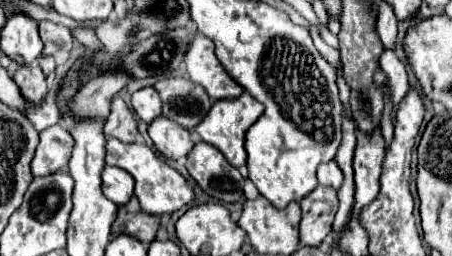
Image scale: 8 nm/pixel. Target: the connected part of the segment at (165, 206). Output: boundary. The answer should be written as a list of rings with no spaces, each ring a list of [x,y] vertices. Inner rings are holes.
[[[109,139],[105,161],[107,161],[107,165],[113,165],[113,167],[119,167],[119,169],[125,169],[127,173],[131,173],[131,177],[135,179],[135,195],[145,213],[151,213],[151,215],[169,213],[171,215],[171,213],[187,207],[195,199],[195,193],[193,193],[191,185],[185,181],[185,177],[181,173],[177,173],[173,167],[169,167],[163,159],[159,159],[147,145],[121,143],[117,139]]]

